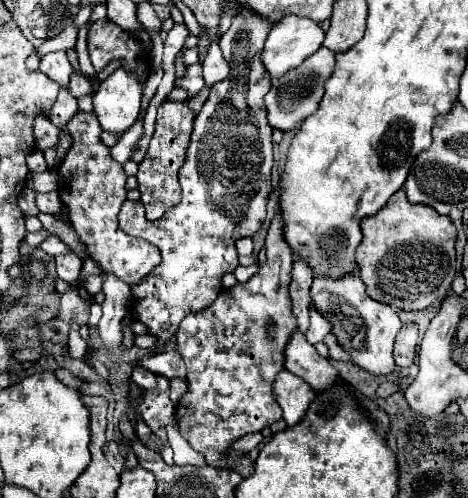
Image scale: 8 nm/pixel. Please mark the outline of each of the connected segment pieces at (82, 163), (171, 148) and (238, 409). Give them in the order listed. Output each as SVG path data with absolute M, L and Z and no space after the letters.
M77 112L69 122L71 148L67 150L57 174L59 174L59 196L63 206L69 210L69 222L85 244L87 254L99 264L101 272L115 274L129 286L137 286L153 268L161 264L161 252L147 240L125 234L117 224L121 204L127 200L127 174L119 162L111 158L111 148L101 142L103 128L95 112Z
M163 102L157 112L155 134L151 138L149 150L139 166L139 192L141 202L147 210L147 220L159 220L167 210L179 204L181 200L181 186L179 186L179 168L185 162L185 152L189 146L189 136L193 128L193 112L187 108L185 102Z
M281 210L269 226L267 264L245 284L221 290L217 300L183 320L175 340L177 352L187 366L187 394L179 400L175 418L181 434L199 450L209 466L225 466L251 476L253 464L243 458L237 464L225 458L229 444L249 432L261 432L281 418L281 408L273 396L273 380L283 370L283 348L295 330L287 284L293 270L293 254L283 236Z

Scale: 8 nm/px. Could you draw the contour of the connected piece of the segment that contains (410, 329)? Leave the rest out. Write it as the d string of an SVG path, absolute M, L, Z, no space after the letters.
M403 324L401 332L395 340L395 362L401 368L407 368L415 364L417 358L417 326L415 324Z

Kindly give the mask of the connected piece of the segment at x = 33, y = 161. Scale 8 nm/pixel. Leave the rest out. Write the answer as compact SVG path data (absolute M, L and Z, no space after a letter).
M31 152L27 156L27 166L31 170L31 174L37 174L37 172L45 172L47 170L47 164L45 164L45 158L43 158L43 152Z

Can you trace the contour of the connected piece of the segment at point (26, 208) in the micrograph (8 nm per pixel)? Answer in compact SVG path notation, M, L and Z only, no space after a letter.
M23 190L19 194L19 208L25 216L37 216L39 210L35 206L35 192L33 190Z

